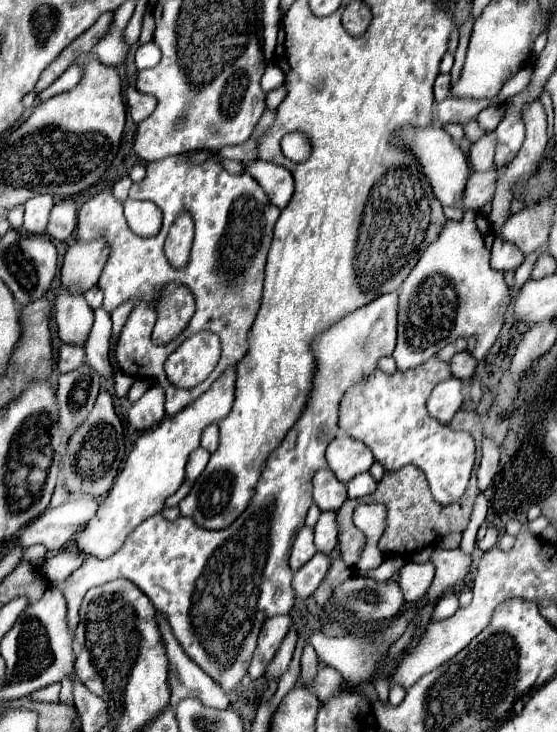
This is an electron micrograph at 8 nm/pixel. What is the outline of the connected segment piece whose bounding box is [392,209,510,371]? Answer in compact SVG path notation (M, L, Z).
M468 209L464 213L462 221L448 221L436 243L424 251L408 279L400 287L400 313L398 313L398 343L394 349L394 359L396 367L400 371L408 371L412 367L418 367L420 363L428 361L430 357L436 355L436 335L440 335L440 319L474 319L466 321L466 327L456 325L454 329L470 331L478 339L478 343L484 341L484 353L494 345L506 317L506 309L510 303L510 289L504 283L504 273L496 271L490 267L490 247L492 241L496 239L492 223L488 221L486 215L480 211Z

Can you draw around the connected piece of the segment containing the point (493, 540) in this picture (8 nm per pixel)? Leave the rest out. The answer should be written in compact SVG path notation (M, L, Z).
M490 527L490 529L488 529L488 533L484 535L484 539L480 539L480 541L478 541L478 547L480 547L482 551L488 551L488 549L492 549L496 543L498 543L498 529Z

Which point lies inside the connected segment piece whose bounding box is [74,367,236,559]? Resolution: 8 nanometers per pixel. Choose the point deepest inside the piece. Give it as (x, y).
(154, 470)

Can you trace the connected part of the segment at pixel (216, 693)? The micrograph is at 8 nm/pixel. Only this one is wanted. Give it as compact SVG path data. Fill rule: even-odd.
M158 613L158 629L162 633L168 655L168 685L172 693L172 703L178 703L186 697L196 697L210 707L220 709L228 707L230 703L228 695L184 653L184 649L172 635L168 619L160 613Z

